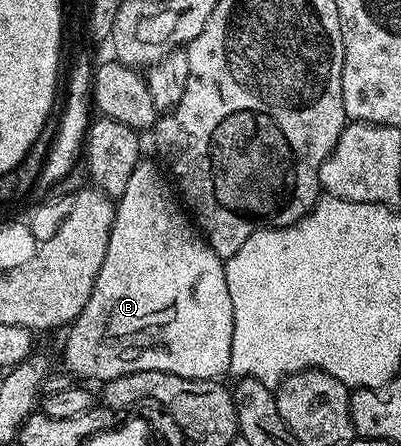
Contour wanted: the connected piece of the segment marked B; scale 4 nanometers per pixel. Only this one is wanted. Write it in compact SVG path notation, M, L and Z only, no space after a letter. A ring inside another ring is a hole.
M143 157L133 169L123 195L117 199L105 261L87 307L70 324L63 359L68 369L83 379L106 381L138 371L164 371L186 379L219 379L230 372L233 301L229 301L224 260L197 230L160 167Z

